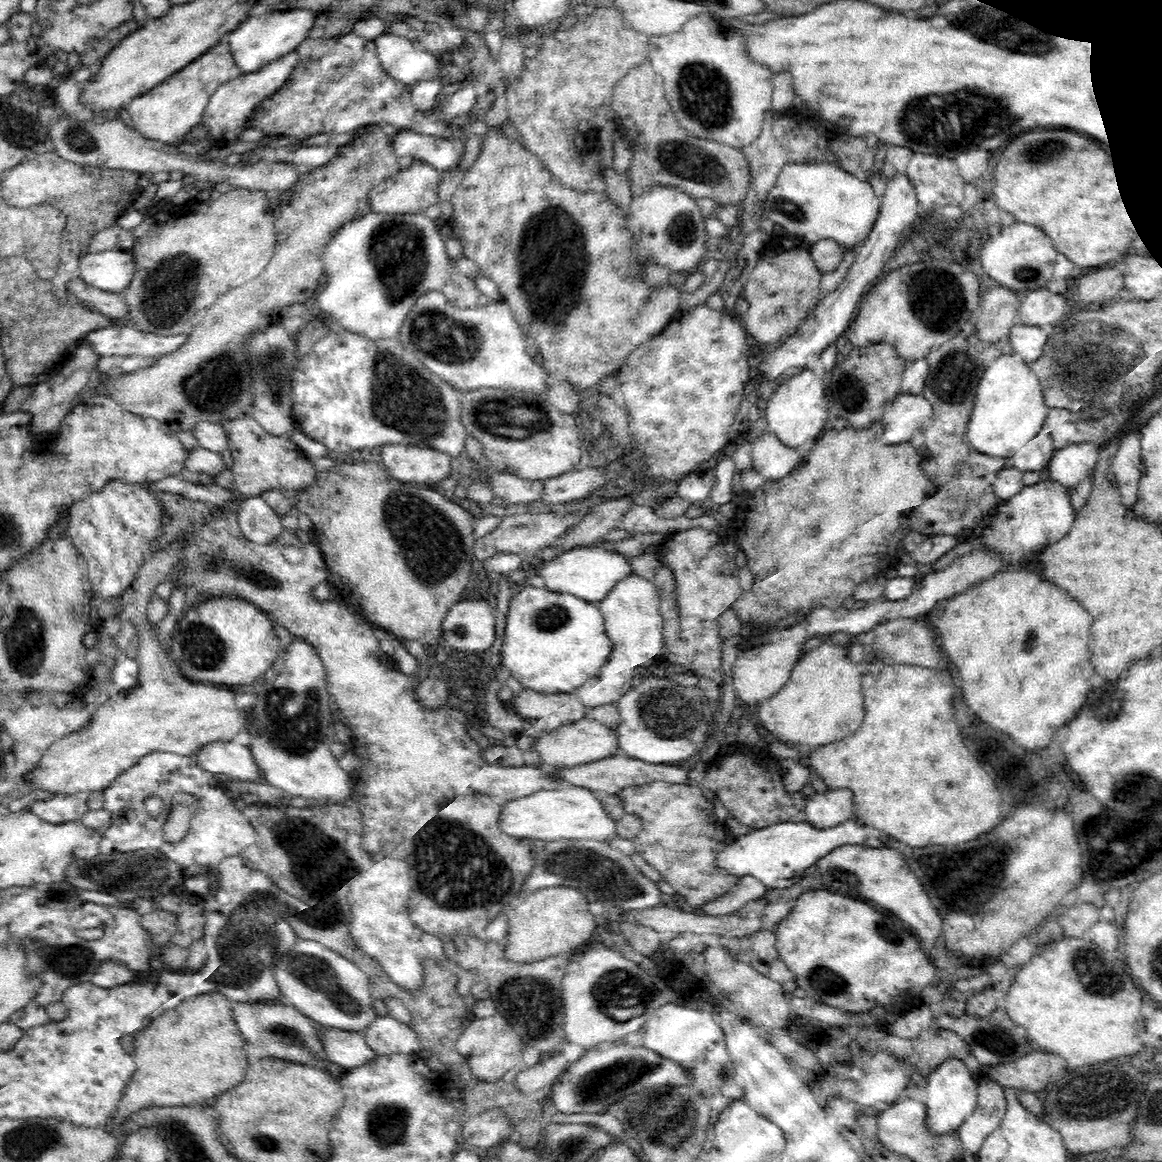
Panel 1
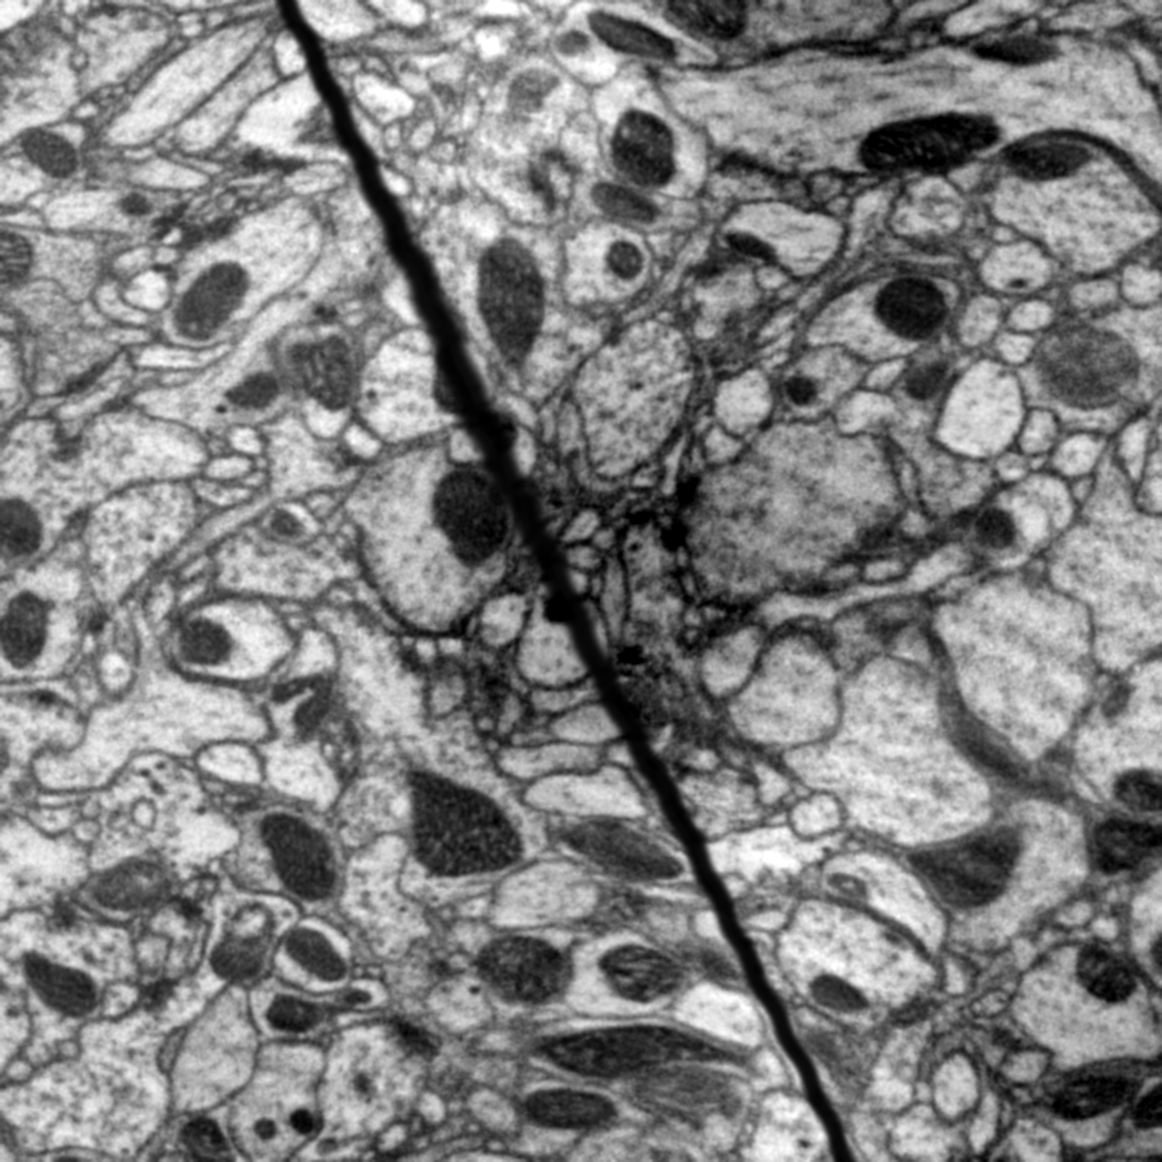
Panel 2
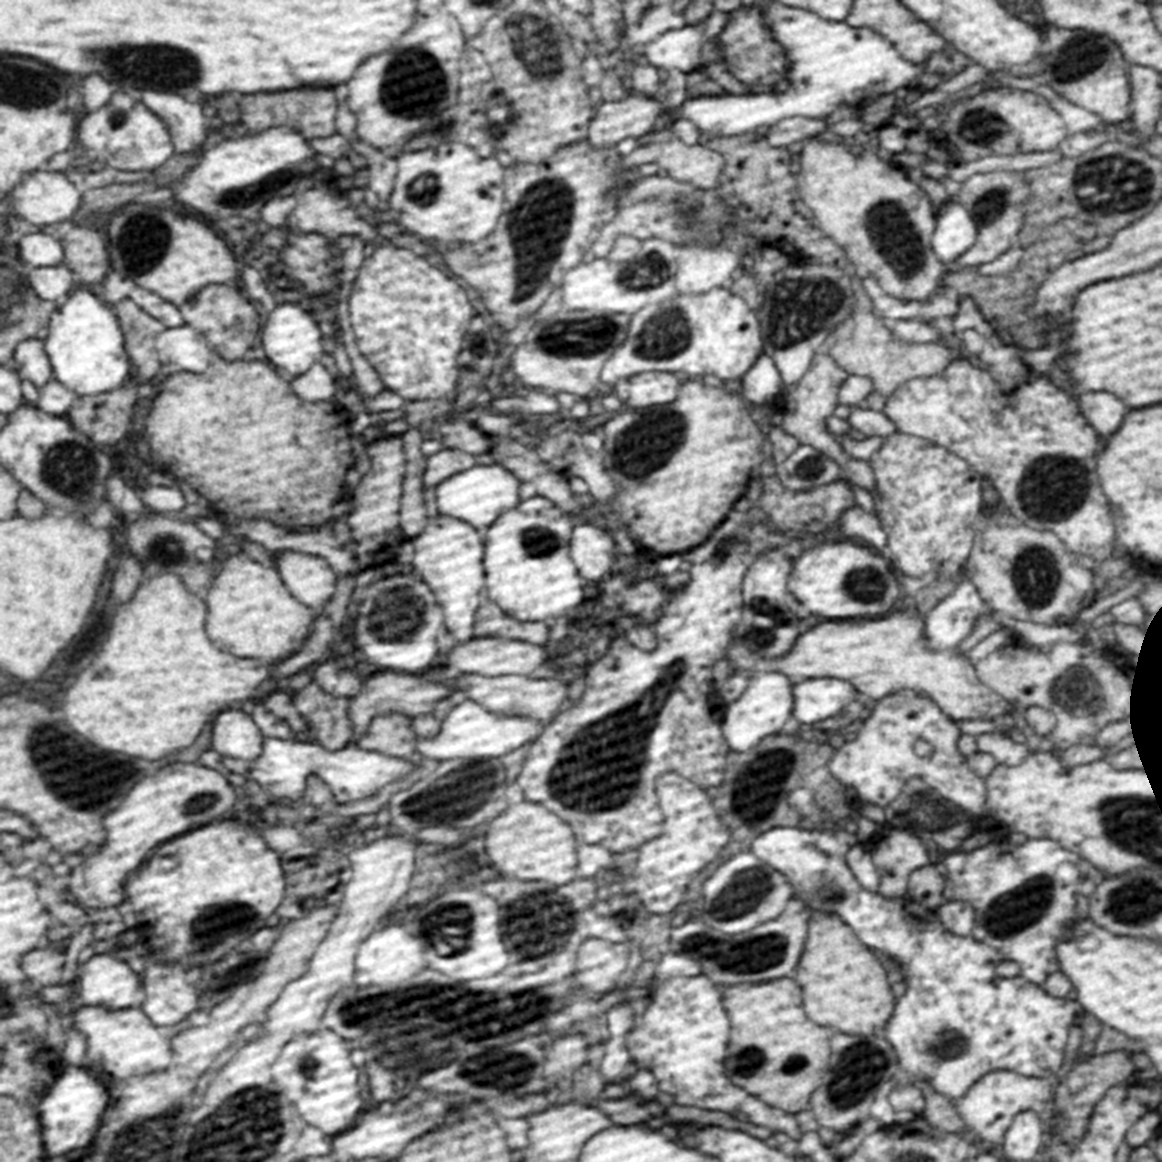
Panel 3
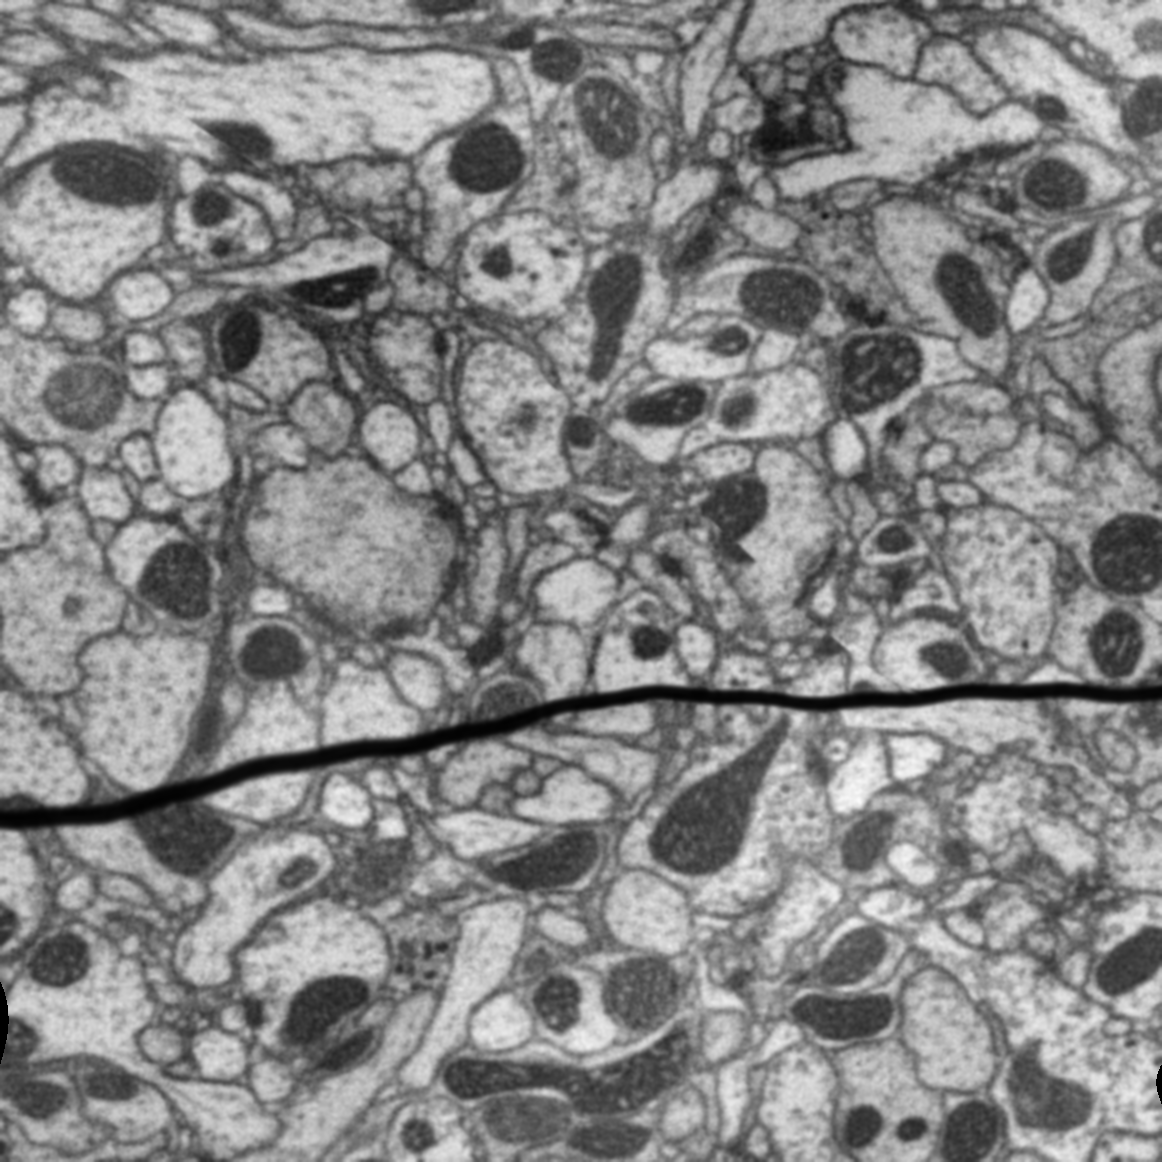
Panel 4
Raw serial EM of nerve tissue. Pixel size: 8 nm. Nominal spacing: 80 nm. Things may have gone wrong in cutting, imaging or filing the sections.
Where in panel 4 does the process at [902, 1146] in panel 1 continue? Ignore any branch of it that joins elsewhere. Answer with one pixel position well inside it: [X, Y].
[77, 994]

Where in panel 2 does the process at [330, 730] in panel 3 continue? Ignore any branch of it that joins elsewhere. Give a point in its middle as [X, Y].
[724, 801]

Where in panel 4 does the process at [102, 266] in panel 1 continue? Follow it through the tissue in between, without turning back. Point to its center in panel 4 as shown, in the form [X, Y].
[1028, 304]

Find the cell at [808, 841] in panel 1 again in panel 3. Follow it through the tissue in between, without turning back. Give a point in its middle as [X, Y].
[283, 769]

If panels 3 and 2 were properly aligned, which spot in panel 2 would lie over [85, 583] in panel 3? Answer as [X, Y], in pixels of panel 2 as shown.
[966, 664]

